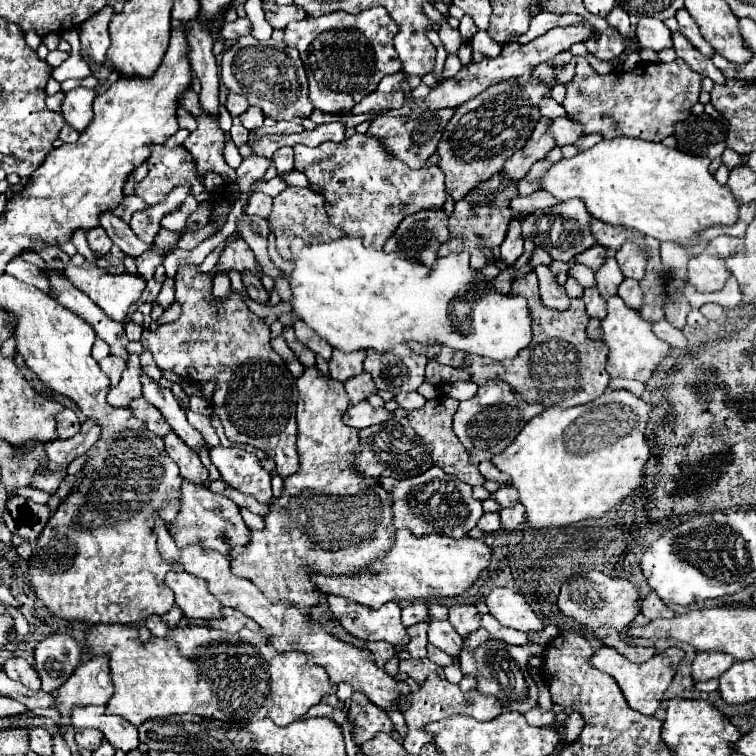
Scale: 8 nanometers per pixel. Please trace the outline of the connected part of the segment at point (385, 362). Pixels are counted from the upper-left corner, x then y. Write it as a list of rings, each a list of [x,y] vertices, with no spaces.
[[[399,343],[387,353],[369,351],[363,365],[377,389],[397,395],[401,391],[415,391],[423,383],[427,357],[411,351],[405,343]]]

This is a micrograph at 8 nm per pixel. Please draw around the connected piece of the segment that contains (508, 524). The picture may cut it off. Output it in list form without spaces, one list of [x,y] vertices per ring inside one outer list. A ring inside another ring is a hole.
[[[517,503],[517,505],[513,505],[513,507],[501,509],[499,515],[501,515],[501,529],[513,531],[513,529],[517,529],[517,527],[523,523],[523,519],[525,519],[525,517],[523,517],[523,515],[525,515],[525,509],[521,507],[521,503]]]

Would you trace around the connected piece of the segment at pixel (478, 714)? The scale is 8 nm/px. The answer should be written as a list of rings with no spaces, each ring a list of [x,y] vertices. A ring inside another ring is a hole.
[[[431,673],[417,693],[401,695],[399,701],[401,701],[399,709],[401,709],[401,713],[405,715],[405,721],[407,721],[407,735],[403,737],[403,747],[409,755],[417,755],[419,749],[425,743],[431,741],[431,735],[425,727],[433,721],[453,717],[453,715],[469,715],[469,717],[475,717],[477,721],[489,721],[489,719],[497,717],[503,711],[503,707],[501,707],[501,703],[497,703],[497,699],[485,697],[479,691],[463,693],[455,683],[449,683],[447,679],[439,677],[437,673]]]

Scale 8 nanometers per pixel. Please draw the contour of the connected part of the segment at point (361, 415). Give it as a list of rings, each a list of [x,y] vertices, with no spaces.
[[[367,401],[351,405],[345,415],[343,415],[343,423],[355,429],[363,429],[369,425],[377,425],[377,423],[385,423],[389,421],[393,415],[391,411],[387,411],[385,407],[371,407]]]

